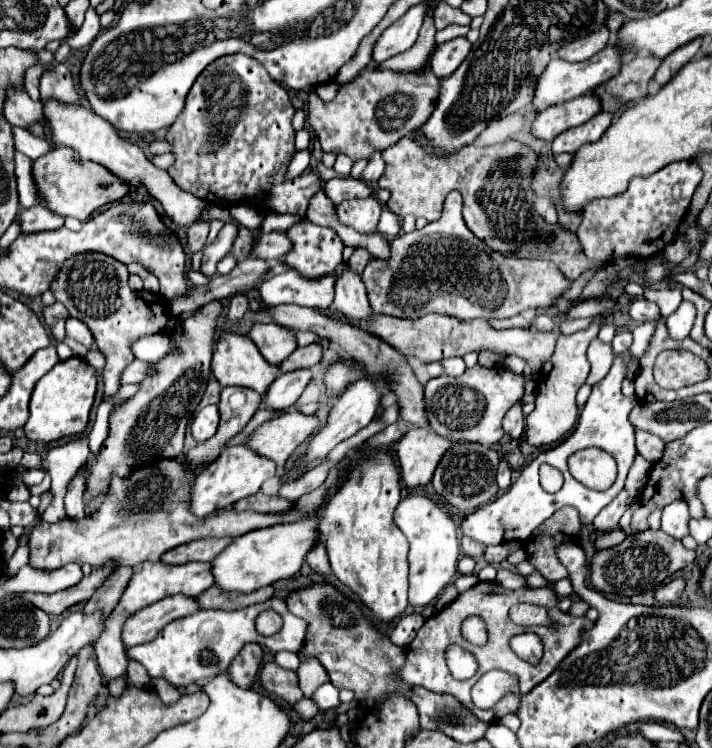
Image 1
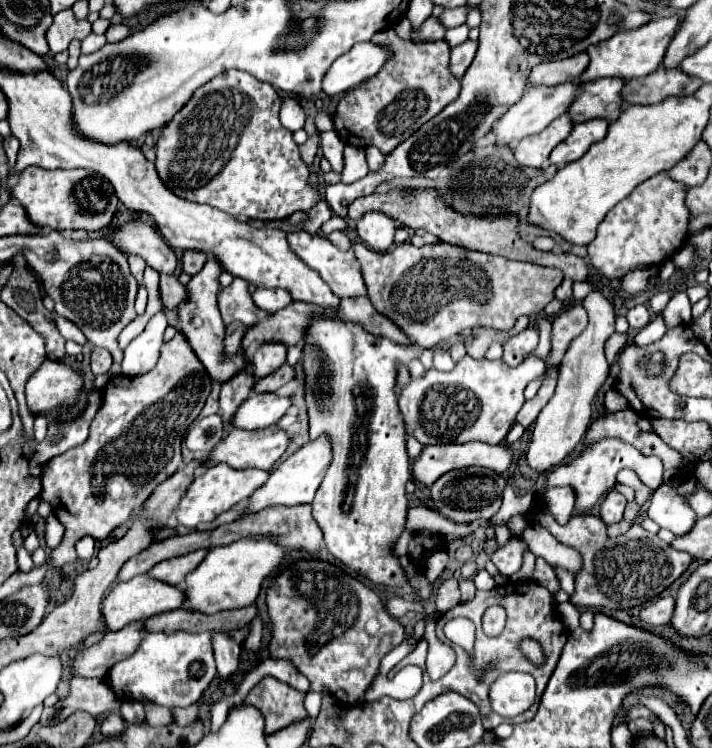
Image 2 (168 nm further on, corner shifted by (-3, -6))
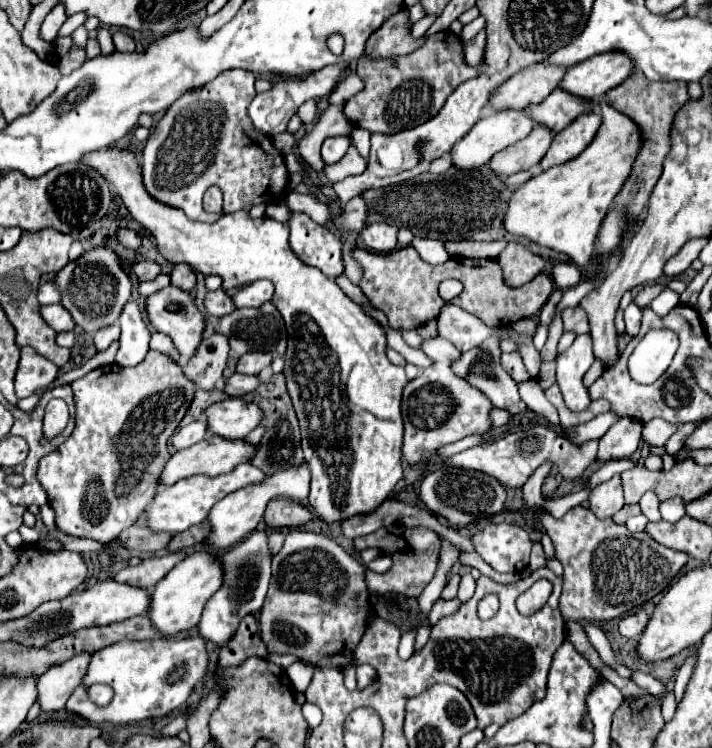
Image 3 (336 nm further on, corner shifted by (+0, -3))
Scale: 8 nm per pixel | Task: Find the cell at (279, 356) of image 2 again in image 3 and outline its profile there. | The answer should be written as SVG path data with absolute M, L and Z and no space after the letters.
M248 353L248 355L242 355L242 359L236 365L236 371L244 375L258 375L270 363L272 363L270 353Z

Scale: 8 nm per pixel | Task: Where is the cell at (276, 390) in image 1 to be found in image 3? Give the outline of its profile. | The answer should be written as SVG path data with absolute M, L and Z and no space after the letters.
M230 397L210 405L206 411L206 425L212 435L224 439L244 439L260 423L260 407L238 397Z

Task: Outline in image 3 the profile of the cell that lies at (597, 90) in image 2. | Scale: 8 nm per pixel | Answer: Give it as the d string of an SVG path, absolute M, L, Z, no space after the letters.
M562 89L552 91L540 105L528 107L528 117L534 119L536 125L548 127L552 133L562 131L568 123L572 123L578 115L592 109L592 103L584 103L578 97L568 95Z

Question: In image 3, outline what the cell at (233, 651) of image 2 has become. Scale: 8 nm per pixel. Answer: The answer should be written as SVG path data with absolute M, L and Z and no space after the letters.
M252 531L250 537L234 545L230 551L218 555L216 559L220 565L224 565L224 579L216 595L208 599L198 629L204 639L222 647L224 643L228 643L228 639L232 639L234 631L240 625L240 619L246 617L248 613L260 611L264 603L268 581L270 581L270 559L272 559L266 531Z

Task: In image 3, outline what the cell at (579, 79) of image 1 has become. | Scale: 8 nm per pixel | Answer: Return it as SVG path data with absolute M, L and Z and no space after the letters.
M494 111L494 113L486 113L466 135L464 139L460 139L450 155L452 155L452 165L460 171L474 171L482 165L486 165L490 161L490 157L498 151L502 151L504 147L524 139L534 127L534 121L526 115L526 111Z

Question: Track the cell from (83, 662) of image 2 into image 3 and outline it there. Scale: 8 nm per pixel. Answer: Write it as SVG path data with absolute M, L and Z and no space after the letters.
M82 653L76 655L74 659L54 665L50 667L36 683L38 689L38 705L42 709L42 713L54 713L54 711L62 711L68 697L72 695L72 691L80 685L86 667L90 661L90 653Z

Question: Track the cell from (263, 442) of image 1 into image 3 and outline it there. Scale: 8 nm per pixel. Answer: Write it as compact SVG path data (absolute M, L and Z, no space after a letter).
M204 437L200 443L188 447L188 449L182 449L182 451L176 451L168 463L164 465L164 471L160 473L160 479L158 483L160 485L172 485L180 479L186 479L186 477L192 477L192 475L208 475L208 477L214 477L214 475L220 475L220 473L226 473L226 471L232 471L236 465L240 463L246 463L254 457L254 447L248 445L246 441L228 441L228 439L222 439L222 437Z

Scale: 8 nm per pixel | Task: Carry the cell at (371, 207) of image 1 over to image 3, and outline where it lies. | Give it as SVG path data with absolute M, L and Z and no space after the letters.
M376 223L376 225L364 227L362 241L368 251L390 253L398 247L398 229L388 223Z

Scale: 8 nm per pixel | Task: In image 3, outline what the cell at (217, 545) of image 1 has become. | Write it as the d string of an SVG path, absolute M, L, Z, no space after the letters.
M164 553L154 557L144 557L138 565L128 565L120 569L114 575L114 581L126 583L140 589L152 589L158 579L162 579L178 561L182 561L186 555L180 553Z

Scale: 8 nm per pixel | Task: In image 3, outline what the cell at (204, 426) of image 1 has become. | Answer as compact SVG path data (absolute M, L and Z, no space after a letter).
M198 419L198 421L194 421L194 423L190 423L190 425L182 427L182 429L178 429L172 435L170 443L172 443L174 449L186 449L186 447L192 447L194 443L202 441L206 435L208 435L206 421L204 419Z

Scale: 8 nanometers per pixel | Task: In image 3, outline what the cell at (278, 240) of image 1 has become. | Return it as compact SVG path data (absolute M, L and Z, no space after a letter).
M292 213L288 225L290 247L302 263L320 269L330 279L336 279L344 273L342 241L338 235L314 223L304 213Z

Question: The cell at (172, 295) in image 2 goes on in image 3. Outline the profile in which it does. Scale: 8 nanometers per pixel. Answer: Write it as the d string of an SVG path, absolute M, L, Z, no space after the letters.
M140 259L140 261L134 261L130 265L132 273L138 277L138 281L150 281L154 279L158 273L160 273L160 265L154 263L154 261L148 261L148 259Z

